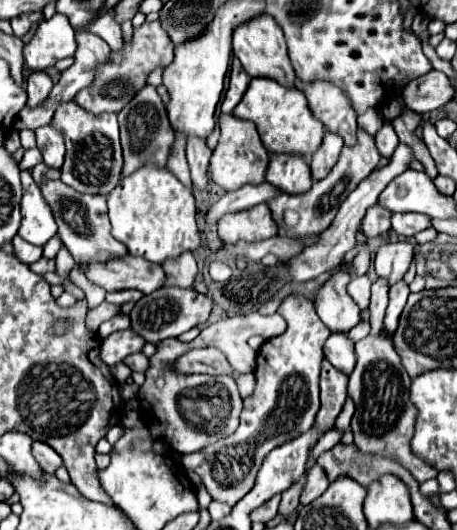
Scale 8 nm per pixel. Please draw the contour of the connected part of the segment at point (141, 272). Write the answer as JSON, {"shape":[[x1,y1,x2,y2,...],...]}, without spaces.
{"shape":[[112,257,106,261,84,261,76,263,94,285,104,287,106,291,138,289,144,295,160,289,164,283,164,271,160,265,150,265,142,257]]}

